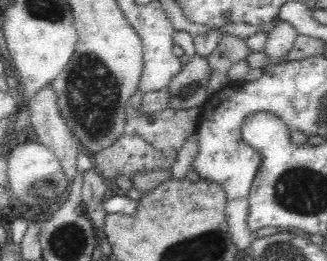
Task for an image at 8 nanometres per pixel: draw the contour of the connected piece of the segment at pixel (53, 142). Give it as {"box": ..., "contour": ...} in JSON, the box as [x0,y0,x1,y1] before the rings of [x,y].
{"box":[28,84,80,181],"contour":[[[48,84],[37,91],[28,100],[30,126],[44,147],[49,147],[60,159],[64,174],[73,181],[77,170],[77,155],[80,142],[70,133],[62,114],[58,111],[58,102],[54,95],[54,86]]]}

